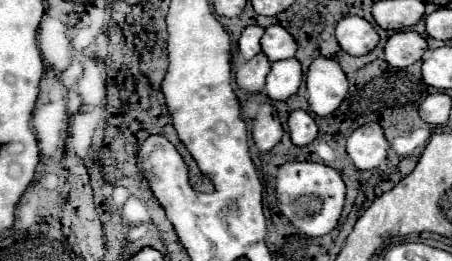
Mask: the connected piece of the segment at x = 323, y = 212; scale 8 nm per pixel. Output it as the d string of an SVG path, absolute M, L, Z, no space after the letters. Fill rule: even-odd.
M286 162L278 170L276 178L276 198L280 212L306 236L328 234L342 214L346 196L346 184L338 170L318 164L318 162Z

